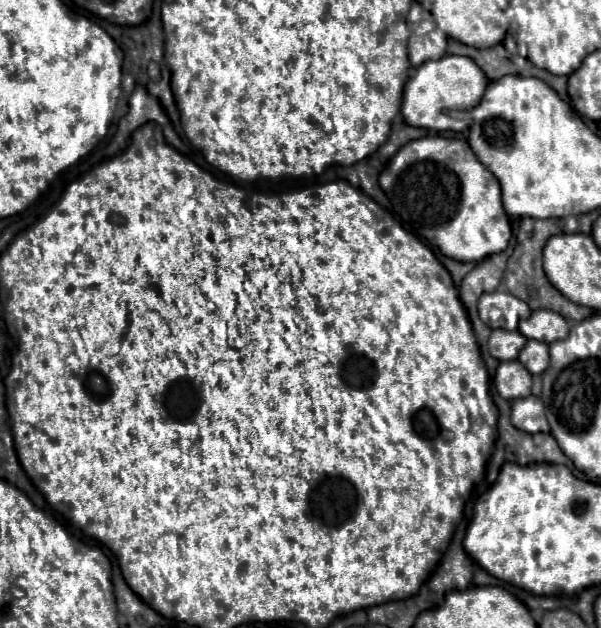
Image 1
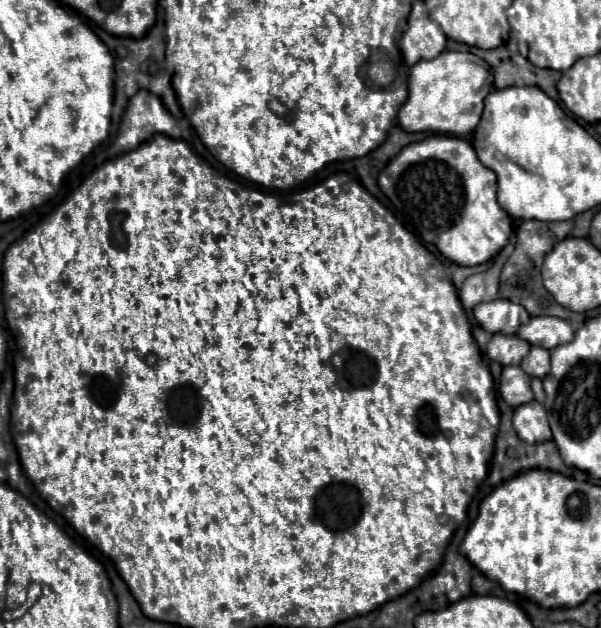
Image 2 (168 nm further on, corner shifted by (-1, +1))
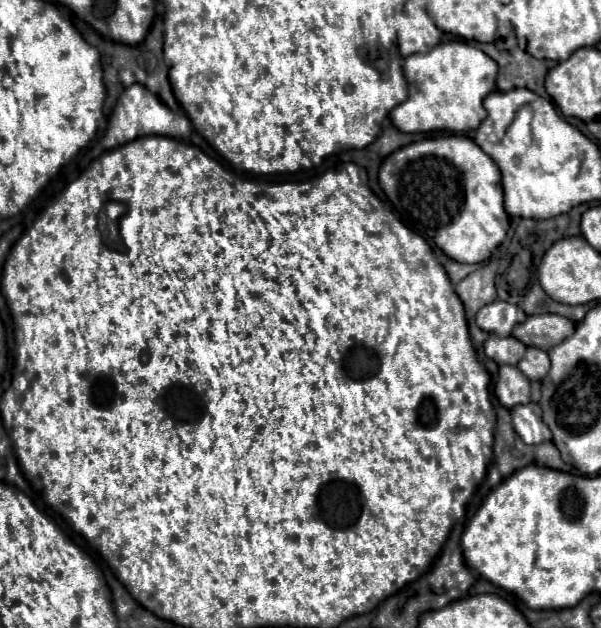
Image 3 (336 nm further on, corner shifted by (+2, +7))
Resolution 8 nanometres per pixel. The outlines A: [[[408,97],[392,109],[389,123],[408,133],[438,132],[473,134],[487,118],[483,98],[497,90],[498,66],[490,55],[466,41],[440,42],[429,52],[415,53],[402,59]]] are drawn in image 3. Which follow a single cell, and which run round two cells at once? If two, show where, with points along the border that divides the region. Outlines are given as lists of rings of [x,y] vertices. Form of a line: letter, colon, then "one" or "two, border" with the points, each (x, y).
A: one

